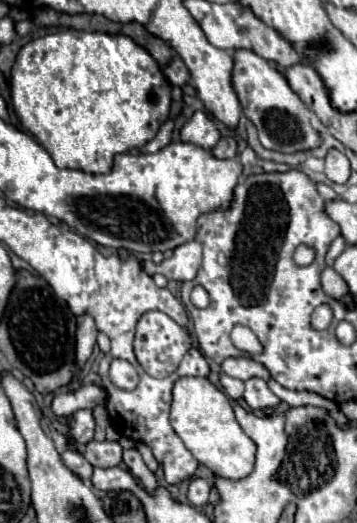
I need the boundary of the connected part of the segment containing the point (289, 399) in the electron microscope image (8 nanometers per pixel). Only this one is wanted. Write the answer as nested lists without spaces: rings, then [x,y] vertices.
[[[274,379],[268,381],[268,387],[272,389],[274,395],[278,395],[290,407],[314,405],[314,407],[322,407],[326,411],[336,411],[336,403],[330,401],[330,399],[326,399],[326,397],[322,397],[322,395],[316,395],[316,393],[310,393],[310,391],[290,391],[290,389],[278,385]]]

